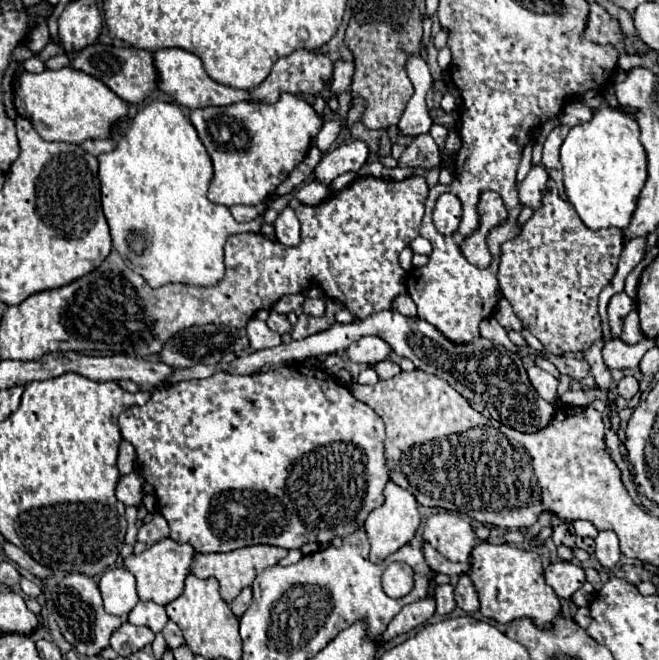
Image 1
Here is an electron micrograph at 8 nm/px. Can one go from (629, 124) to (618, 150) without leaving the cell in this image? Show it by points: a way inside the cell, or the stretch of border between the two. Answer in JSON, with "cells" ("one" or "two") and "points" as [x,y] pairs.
{"cells":"one","points":[[634,128],[629,139]]}

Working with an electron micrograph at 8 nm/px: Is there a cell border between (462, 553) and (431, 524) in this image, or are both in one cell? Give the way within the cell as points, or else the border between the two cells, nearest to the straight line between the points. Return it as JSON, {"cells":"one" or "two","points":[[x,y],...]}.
{"cells":"one","points":[[443,539]]}

